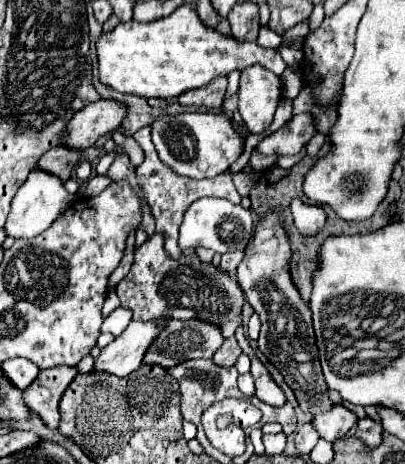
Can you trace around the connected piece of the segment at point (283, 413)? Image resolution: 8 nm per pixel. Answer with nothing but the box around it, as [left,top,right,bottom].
[248,396,297,435]

